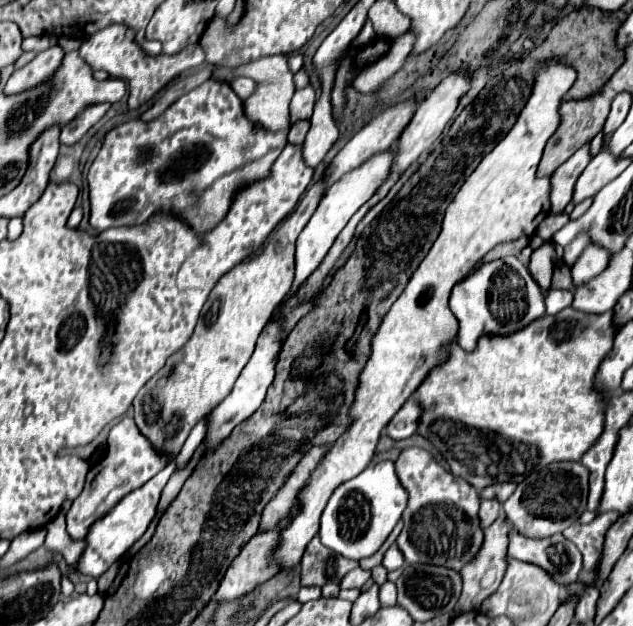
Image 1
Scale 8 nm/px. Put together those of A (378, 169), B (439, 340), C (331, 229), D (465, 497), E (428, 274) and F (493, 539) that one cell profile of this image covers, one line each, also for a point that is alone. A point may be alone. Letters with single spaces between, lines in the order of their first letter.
A C
B E
D
F

